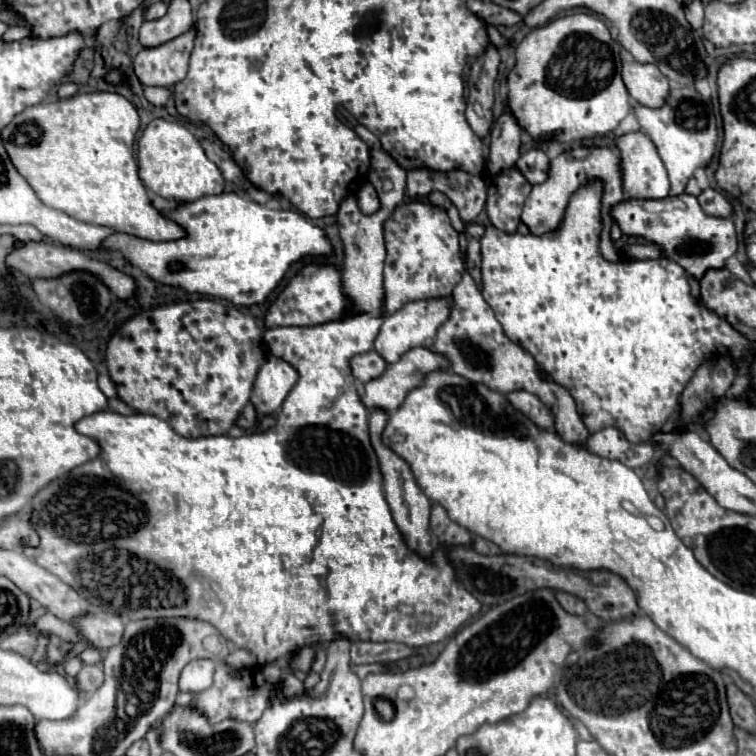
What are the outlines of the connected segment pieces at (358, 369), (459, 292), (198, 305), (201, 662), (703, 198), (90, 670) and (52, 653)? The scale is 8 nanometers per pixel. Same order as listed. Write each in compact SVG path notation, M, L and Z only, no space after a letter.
M377 351L355 355L351 359L351 371L353 371L355 379L361 381L361 383L369 383L369 381L381 377L385 367L387 367L387 363Z
M467 271L463 273L459 285L453 289L451 297L453 297L451 315L447 323L443 323L441 329L437 331L437 339L429 349L443 353L451 361L451 369L457 375L475 383L485 383L489 389L497 393L509 395L519 389L535 393L555 413L555 431L559 433L559 437L567 443L583 445L589 437L589 431L581 415L577 413L573 395L563 385L557 385L553 379L545 377L533 355L505 335L501 323L495 319L495 313L485 303L483 295L477 291Z
M201 299L201 301L193 301L193 303L175 303L175 305L165 305L165 307L157 307L151 311L145 311L137 317L133 317L131 321L127 321L109 341L107 345L107 369L111 373L111 379L117 383L117 393L119 399L125 401L129 407L133 407L139 413L147 413L147 415L155 415L161 417L165 421L169 421L169 425L173 425L173 429L177 433L181 433L183 437L209 437L209 435L223 435L227 433L235 419L239 417L241 409L247 405L251 389L253 389L253 381L255 375L261 367L261 363L267 357L267 349L263 345L263 337L261 337L261 329L255 325L255 321L247 315L243 315L241 311L237 311L235 307L225 307L217 301L209 301L209 299Z
M197 659L185 665L179 677L181 691L205 691L213 683L217 663L213 659Z
M705 189L697 199L707 215L713 215L713 217L731 217L733 215L731 203L717 189Z
M101 663L97 665L83 665L83 669L77 675L77 687L85 693L95 693L103 685L105 673L101 669Z
M51 635L51 641L49 641L49 647L47 647L47 661L49 663L61 663L63 657L73 649L73 645L57 639Z

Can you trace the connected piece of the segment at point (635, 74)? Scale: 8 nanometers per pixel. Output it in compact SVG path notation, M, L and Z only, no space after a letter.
M625 63L623 65L623 83L629 95L645 107L659 109L665 105L665 97L669 97L669 81L655 65L641 63Z

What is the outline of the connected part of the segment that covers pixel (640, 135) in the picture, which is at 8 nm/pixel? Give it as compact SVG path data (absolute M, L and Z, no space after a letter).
M633 131L625 135L615 137L615 145L619 149L621 159L621 179L623 179L623 191L631 199L661 199L669 195L669 177L665 171L665 165L657 153L657 147L653 145L651 137L643 131Z

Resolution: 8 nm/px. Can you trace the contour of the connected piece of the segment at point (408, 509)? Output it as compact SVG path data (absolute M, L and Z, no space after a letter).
M371 409L369 411L369 433L371 433L371 443L373 443L373 449L379 457L379 465L381 465L381 473L383 473L383 487L385 487L385 499L391 507L391 513L393 513L393 519L399 527L399 531L403 533L407 545L417 551L419 555L423 557L429 557L433 553L433 539L431 539L431 533L429 533L429 511L431 511L431 501L429 497L421 491L421 487L415 483L415 477L413 477L413 471L409 467L409 463L405 459L401 459L395 451L391 451L387 445L383 445L381 441L381 433L385 429L389 421L389 413L385 409Z

